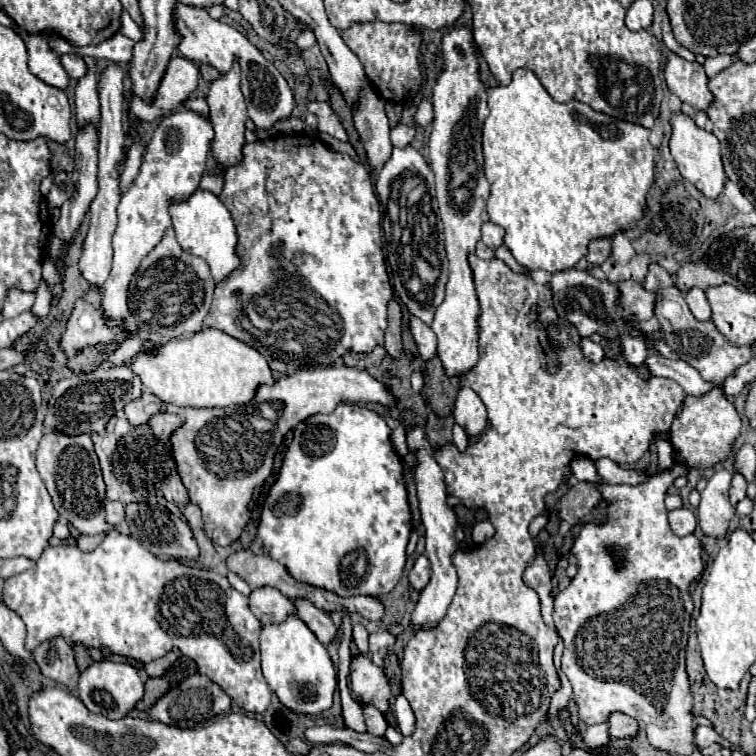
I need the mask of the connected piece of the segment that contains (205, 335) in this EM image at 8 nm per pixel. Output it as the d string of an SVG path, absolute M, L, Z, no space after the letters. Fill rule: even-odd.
M215 327L137 353L131 361L131 371L141 379L143 387L155 393L163 403L177 407L243 405L253 399L257 385L275 383L267 359L259 351Z

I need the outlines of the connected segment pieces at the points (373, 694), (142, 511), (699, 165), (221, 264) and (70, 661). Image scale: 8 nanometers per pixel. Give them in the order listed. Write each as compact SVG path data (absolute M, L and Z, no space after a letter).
M359 653L351 657L351 691L355 697L365 703L377 707L381 713L389 711L391 685L381 667L377 667L367 655Z
M129 503L125 505L125 521L129 525L131 537L139 541L145 549L155 553L159 559L199 559L199 547L195 543L195 537L189 529L189 523L185 519L175 517L167 507L163 505L149 505L149 503Z
M673 113L671 115L671 141L669 141L671 155L679 167L679 173L691 181L705 197L715 199L719 197L723 183L725 183L725 171L721 163L721 151L719 151L719 141L717 137L695 125L695 121L685 115L685 113Z
M197 189L187 197L185 201L175 201L169 207L169 215L173 221L173 229L177 235L179 245L197 257L203 257L209 267L211 267L211 277L219 283L225 279L235 267L239 267L239 259L235 257L235 245L237 245L237 235L235 235L235 223L229 213L229 209L219 201L217 195L211 191Z
M55 637L55 639L43 641L33 651L33 659L45 677L57 681L59 685L71 687L69 691L75 691L79 669L75 665L73 647L67 639Z

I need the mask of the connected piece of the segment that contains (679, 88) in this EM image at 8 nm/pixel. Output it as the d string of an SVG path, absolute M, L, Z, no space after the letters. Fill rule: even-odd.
M669 53L663 73L669 91L675 93L683 103L689 103L693 109L705 111L713 101L713 95L707 87L707 75L703 65L697 61L691 63L675 53Z

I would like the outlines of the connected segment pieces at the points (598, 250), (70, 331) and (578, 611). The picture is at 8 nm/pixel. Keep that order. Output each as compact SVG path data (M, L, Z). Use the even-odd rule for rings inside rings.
M599 237L589 243L589 253L585 259L587 259L589 267L595 267L595 265L603 263L609 255L611 255L611 237Z
M81 297L75 301L75 307L67 319L67 329L59 339L59 351L71 355L97 343L121 345L131 335L139 335L139 333L129 331L123 325L107 325L103 311L93 307L87 299Z
M575 457L571 461L571 471L575 475L577 481L593 481L599 485L599 491L603 495L605 501L609 501L609 507L607 507L607 523L603 525L583 525L571 553L577 561L577 575L575 579L569 583L569 587L565 591L561 591L557 597L555 597L555 611L553 611L553 621L555 621L555 627L557 627L557 633L559 637L563 639L565 643L565 651L563 651L563 673L569 677L571 685L573 685L573 697L575 697L575 703L579 707L579 719L583 719L587 725L593 725L593 723L603 723L607 721L607 717L611 713L627 713L629 717L633 717L637 723L639 723L639 729L643 729L647 733L647 739L653 747L657 749L663 749L663 751L669 751L669 753L677 753L677 755L691 755L695 745L693 745L693 739L695 739L695 723L693 723L693 695L691 695L691 685L689 685L689 677L687 677L687 671L685 671L685 647L687 647L687 637L689 637L689 621L691 621L691 613L693 613L693 603L691 603L691 595L689 595L689 587L695 579L699 579L699 575L703 573L703 561L701 561L701 543L695 535L687 535L687 537L679 537L675 533L671 533L671 527L669 527L669 521L667 521L667 507L665 507L665 497L667 497L667 489L673 485L673 481L681 475L687 475L689 467L681 461L677 461L671 469L667 471L661 471L657 475L653 475L649 481L641 483L641 485L605 485L601 481L601 477L597 475L595 471L595 465L591 459L587 457ZM613 551L617 551L619 555L613 557Z

